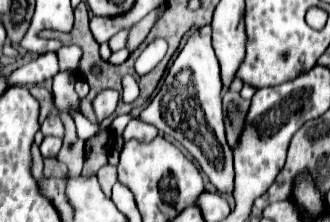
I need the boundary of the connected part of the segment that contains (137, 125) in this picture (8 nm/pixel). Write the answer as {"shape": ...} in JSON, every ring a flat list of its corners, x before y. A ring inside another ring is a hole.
{"shape":[[134,118,134,120,128,122,128,126,126,126,122,138,124,138,124,140,138,138,138,140,142,140,142,142,150,142,156,134,158,134,158,130,156,130,152,124,146,124,146,122]]}

